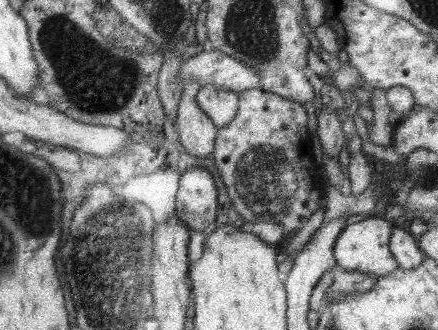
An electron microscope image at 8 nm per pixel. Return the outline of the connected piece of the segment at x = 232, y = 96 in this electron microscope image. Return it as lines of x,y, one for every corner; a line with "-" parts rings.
205,84
198,89
195,94
195,103
217,128
230,124
238,111
236,93
220,90
213,84

